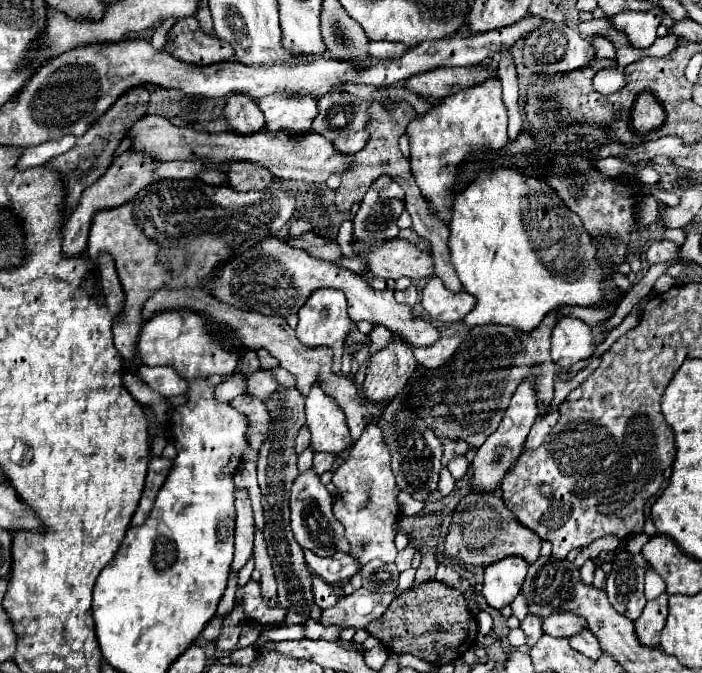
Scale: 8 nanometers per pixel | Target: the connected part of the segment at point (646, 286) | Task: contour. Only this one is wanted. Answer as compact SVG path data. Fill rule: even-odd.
M652 265L650 269L648 269L648 273L630 289L630 293L622 299L622 303L618 305L618 309L616 309L616 313L614 313L614 317L606 323L606 329L604 329L604 337L612 331L612 329L616 329L622 321L624 321L624 317L628 317L630 315L630 311L634 309L634 305L642 299L642 297L646 297L648 293L650 293L650 289L652 289L652 285L654 285L654 281L664 273L668 269L668 265Z

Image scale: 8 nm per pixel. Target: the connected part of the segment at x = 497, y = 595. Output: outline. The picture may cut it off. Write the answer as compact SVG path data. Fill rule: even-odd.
M506 557L494 565L484 569L484 583L482 583L482 597L486 603L500 611L506 605L512 605L520 587L524 583L528 571L528 563L520 557Z

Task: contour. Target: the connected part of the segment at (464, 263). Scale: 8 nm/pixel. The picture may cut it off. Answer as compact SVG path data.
M516 169L480 171L478 179L456 195L450 223L450 251L464 291L476 297L474 309L464 317L468 327L494 323L512 325L514 329L530 333L554 309L566 305L596 307L606 297L602 281L608 273L602 271L592 237L584 229L580 217L562 205L562 199L544 181L526 177Z

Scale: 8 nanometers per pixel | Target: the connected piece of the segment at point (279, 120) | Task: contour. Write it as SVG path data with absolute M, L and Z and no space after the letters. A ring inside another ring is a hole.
M266 95L256 99L266 119L266 131L276 135L284 131L298 137L312 131L312 121L318 115L318 101L312 95Z

